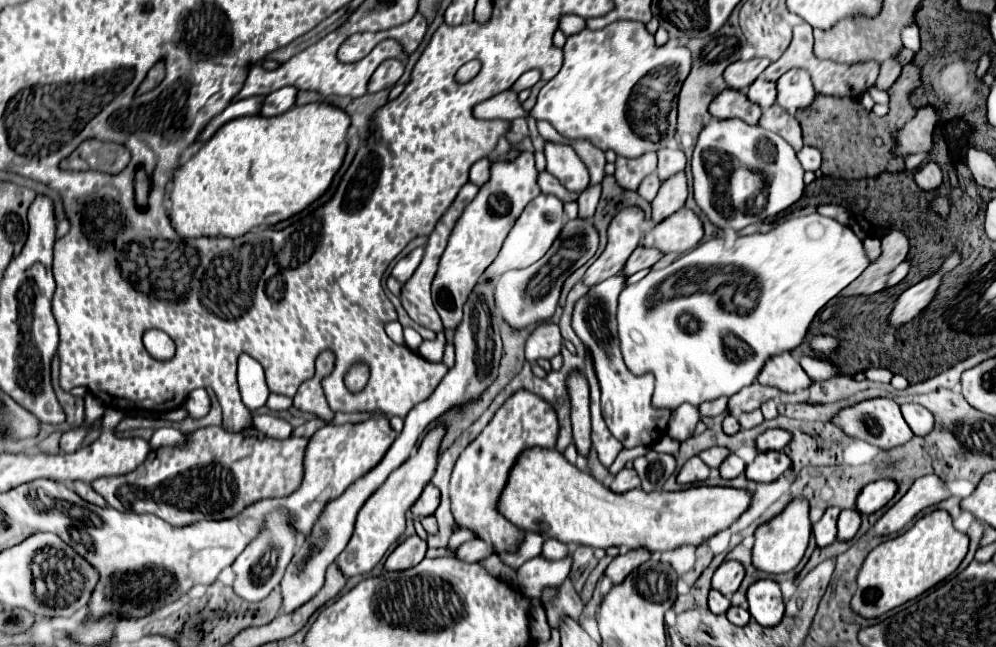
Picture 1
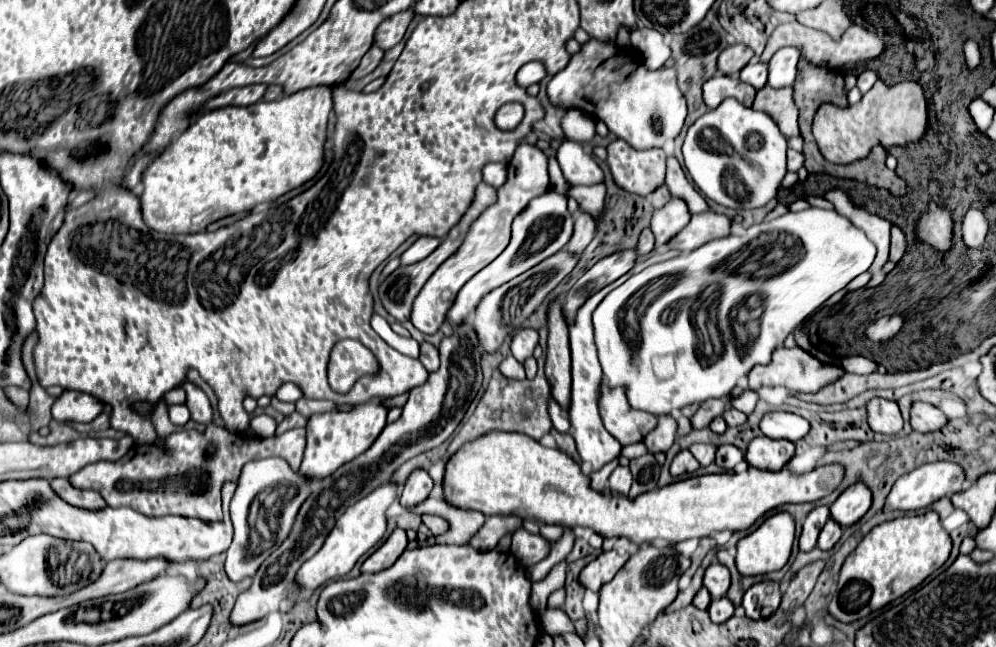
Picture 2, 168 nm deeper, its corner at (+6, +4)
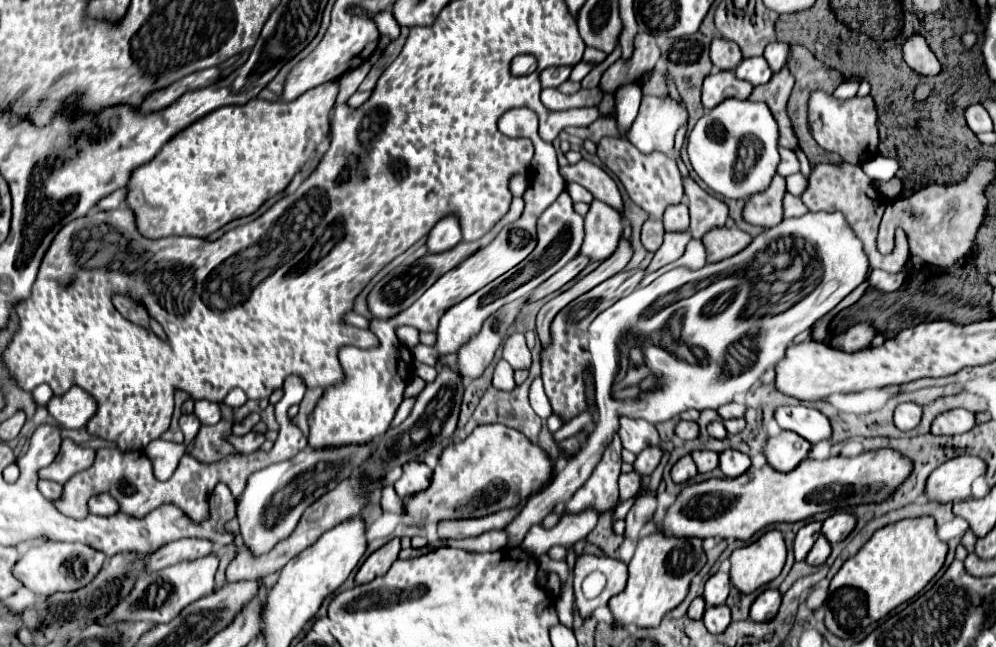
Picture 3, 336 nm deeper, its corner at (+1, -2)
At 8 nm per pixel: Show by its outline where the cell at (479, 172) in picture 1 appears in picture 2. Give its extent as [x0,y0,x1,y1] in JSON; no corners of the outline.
[483,164,507,188]

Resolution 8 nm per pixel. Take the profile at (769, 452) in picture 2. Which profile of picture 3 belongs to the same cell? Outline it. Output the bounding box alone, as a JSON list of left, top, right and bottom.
[764,430,812,472]

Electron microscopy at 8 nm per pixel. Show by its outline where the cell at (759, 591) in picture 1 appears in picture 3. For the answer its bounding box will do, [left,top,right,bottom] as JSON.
[750,588,780,622]

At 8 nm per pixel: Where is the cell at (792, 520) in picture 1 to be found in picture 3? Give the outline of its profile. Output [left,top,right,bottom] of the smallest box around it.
[730,530,786,592]

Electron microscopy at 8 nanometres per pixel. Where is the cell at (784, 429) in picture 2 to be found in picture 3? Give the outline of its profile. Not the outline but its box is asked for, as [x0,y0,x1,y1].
[774,406,830,444]

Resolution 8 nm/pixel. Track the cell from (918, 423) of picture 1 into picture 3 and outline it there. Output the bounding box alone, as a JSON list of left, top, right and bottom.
[930,408,976,436]

